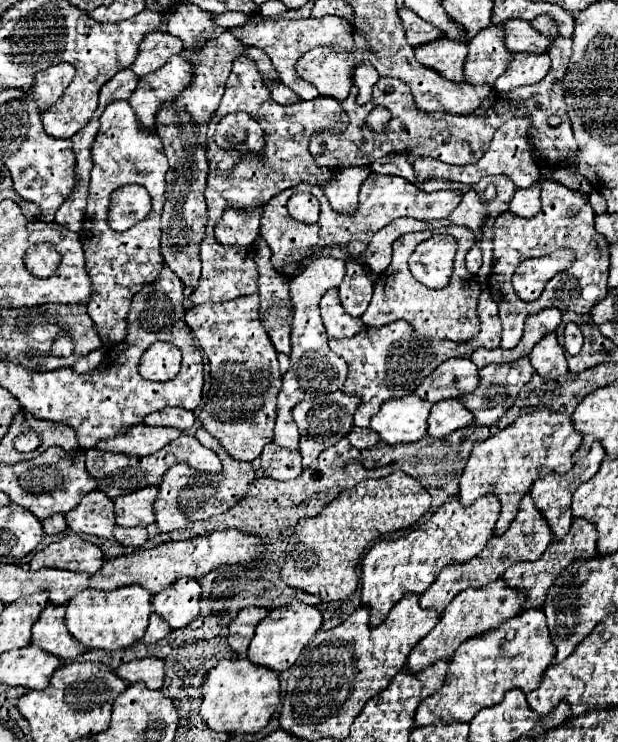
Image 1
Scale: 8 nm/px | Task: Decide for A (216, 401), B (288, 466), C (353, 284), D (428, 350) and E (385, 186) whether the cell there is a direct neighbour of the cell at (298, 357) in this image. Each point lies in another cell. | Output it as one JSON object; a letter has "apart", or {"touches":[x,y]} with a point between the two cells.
{"A":{"touches":[276,408]},"B":{"touches":[283,447]},"C":{"touches":[343,275]},"D":{"touches":[341,358]},"E":{"touches":[317,257]}}

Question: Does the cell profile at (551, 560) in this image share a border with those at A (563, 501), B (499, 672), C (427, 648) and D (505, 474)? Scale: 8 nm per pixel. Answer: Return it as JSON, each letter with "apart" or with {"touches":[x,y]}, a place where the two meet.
{"A":{"touches":[566,532]},"B":{"touches":[533,607]},"C":{"touches":[516,589]},"D":"apart"}

